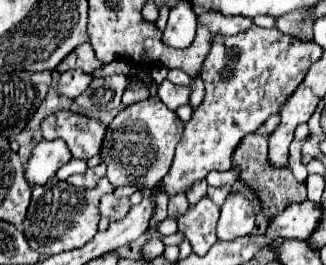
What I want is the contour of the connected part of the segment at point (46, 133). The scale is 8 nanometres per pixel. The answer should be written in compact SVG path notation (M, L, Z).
M71 111L51 113L41 123L43 139L63 139L69 145L73 157L89 159L99 153L103 141L103 127L99 121L89 119L85 115L77 115Z

